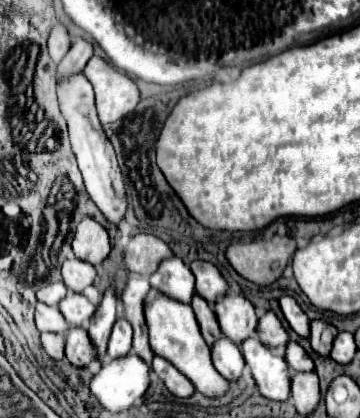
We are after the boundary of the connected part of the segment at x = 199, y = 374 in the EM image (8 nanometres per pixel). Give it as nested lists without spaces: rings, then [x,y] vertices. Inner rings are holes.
[[[150,290],[148,298],[146,298],[146,322],[148,322],[148,330],[150,330],[150,346],[152,350],[166,358],[168,362],[172,362],[184,376],[188,376],[196,388],[196,392],[204,394],[206,398],[220,398],[230,390],[230,382],[224,380],[224,376],[220,376],[216,372],[216,368],[212,366],[212,358],[210,358],[210,346],[204,342],[200,328],[196,326],[196,318],[194,312],[188,304],[170,300],[168,296],[160,294],[158,290]]]

